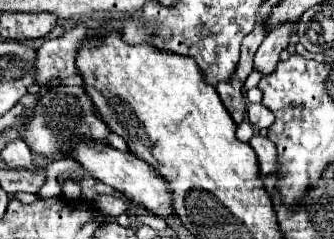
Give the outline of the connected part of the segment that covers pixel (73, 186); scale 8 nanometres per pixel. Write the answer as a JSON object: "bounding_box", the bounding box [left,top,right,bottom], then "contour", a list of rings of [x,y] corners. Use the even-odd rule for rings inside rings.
{"bounding_box":[61,179,81,199],"contour":[[[75,179],[63,181],[61,193],[63,193],[63,197],[67,197],[67,199],[79,199],[79,197],[81,197],[81,185],[79,185],[79,181],[75,181]]]}

